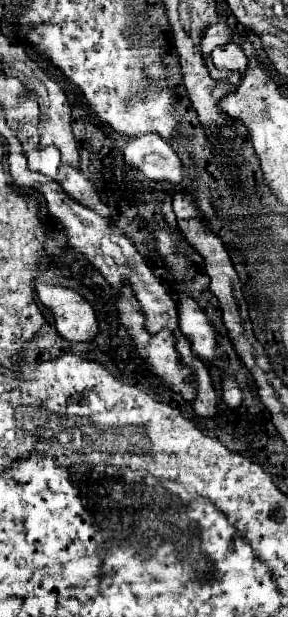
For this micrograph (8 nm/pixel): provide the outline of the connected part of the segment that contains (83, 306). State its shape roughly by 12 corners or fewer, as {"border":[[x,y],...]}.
{"border":[[37,284],[57,332],[89,342],[99,326],[89,302],[71,288]]}

